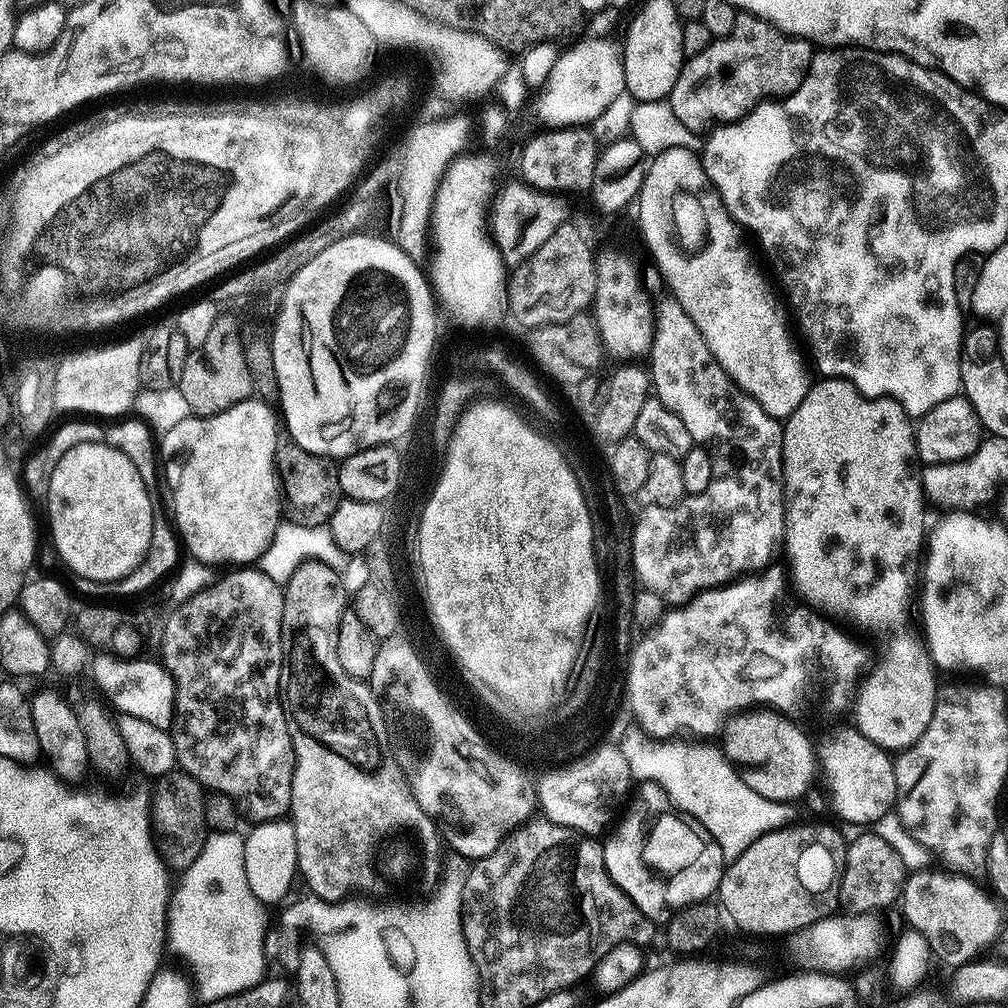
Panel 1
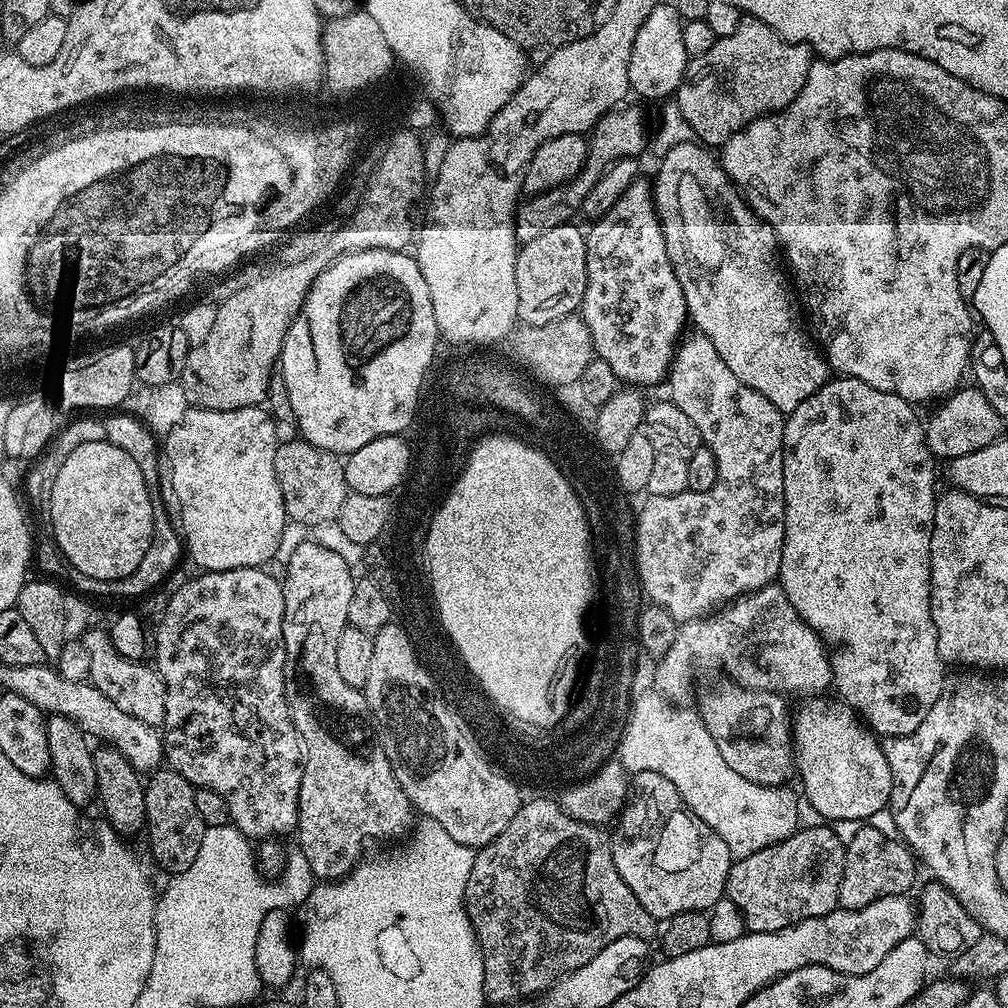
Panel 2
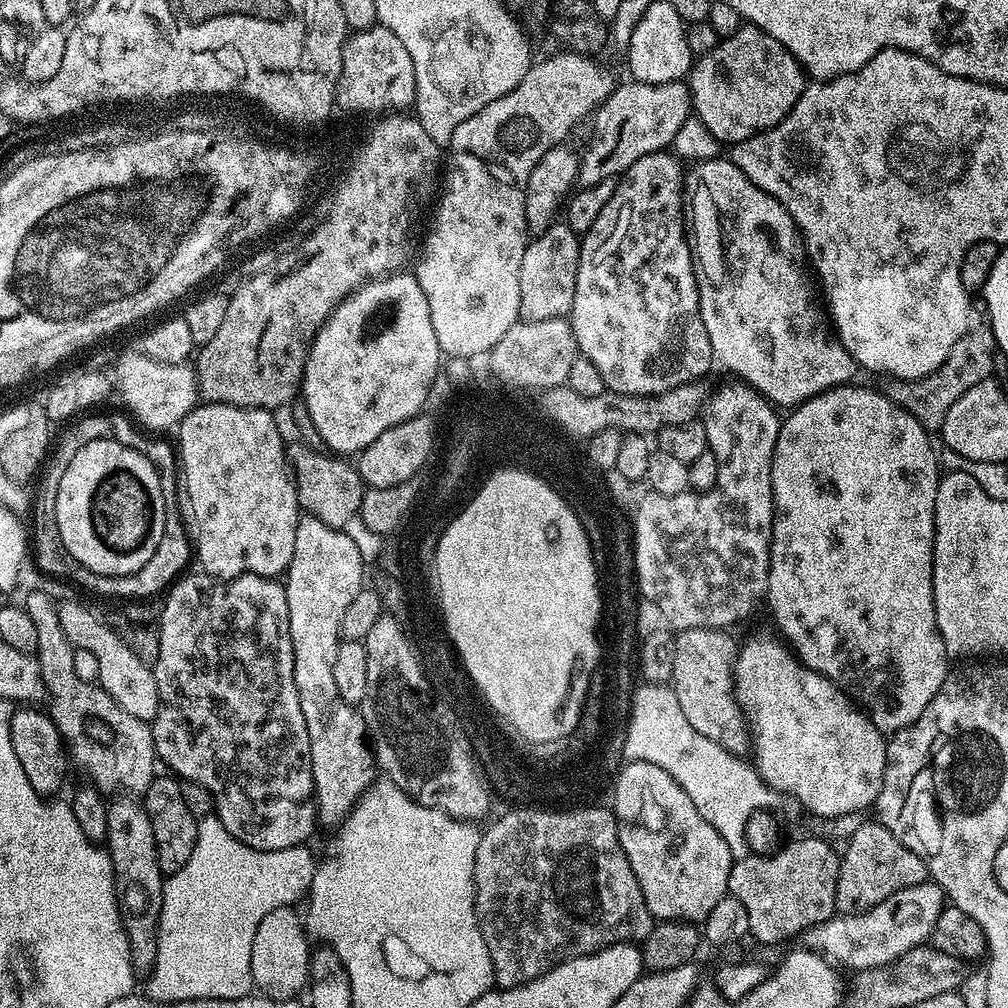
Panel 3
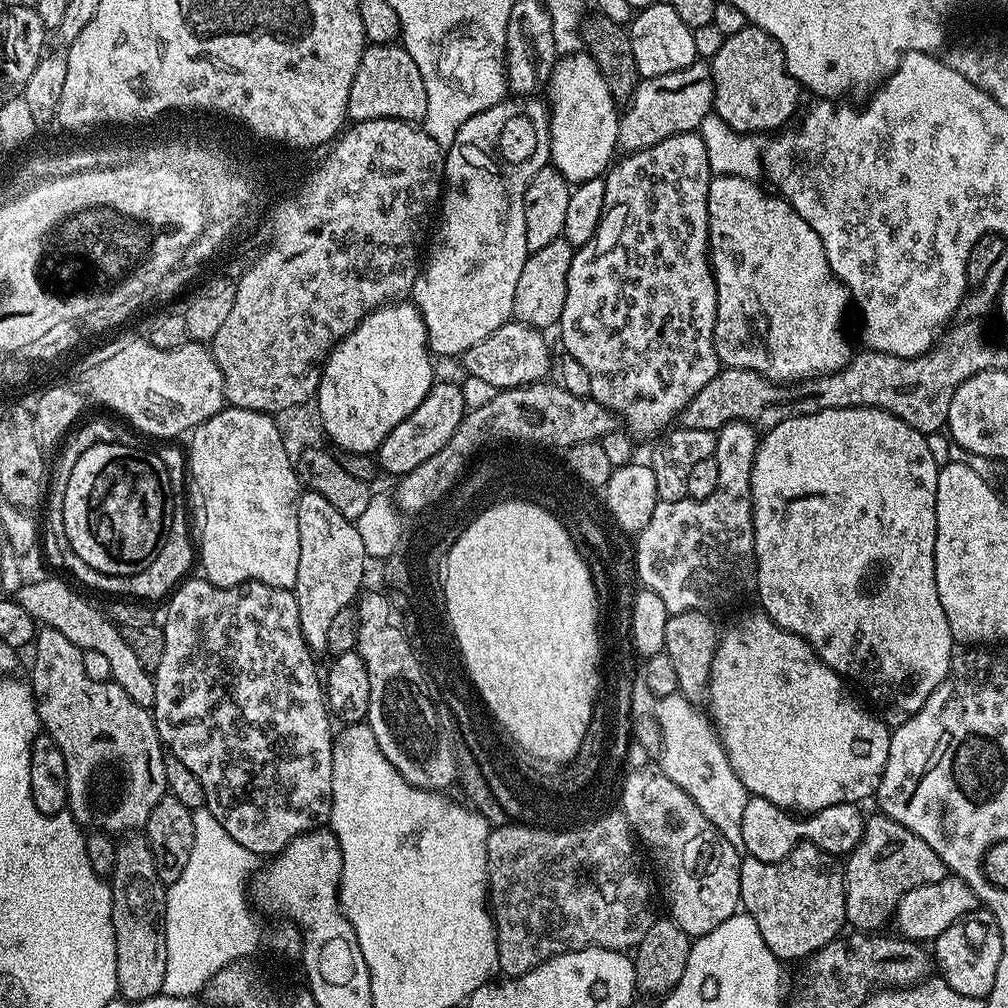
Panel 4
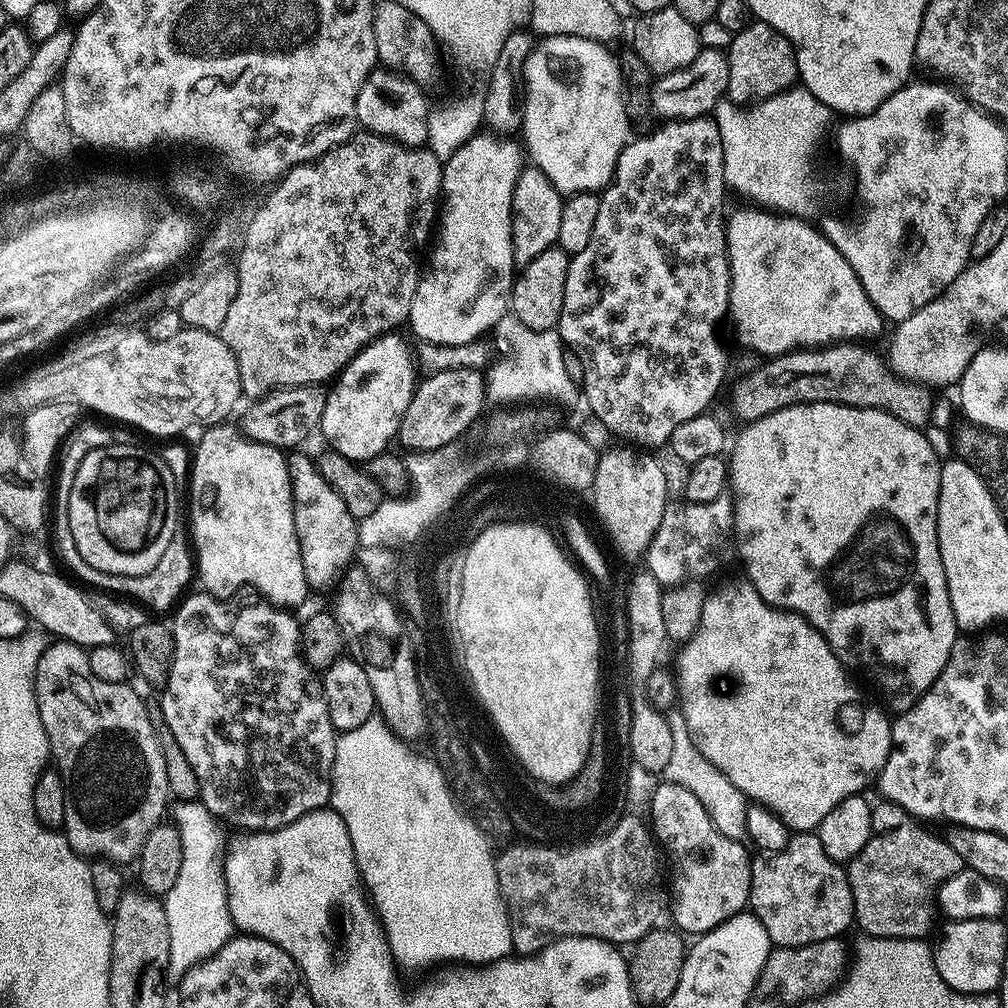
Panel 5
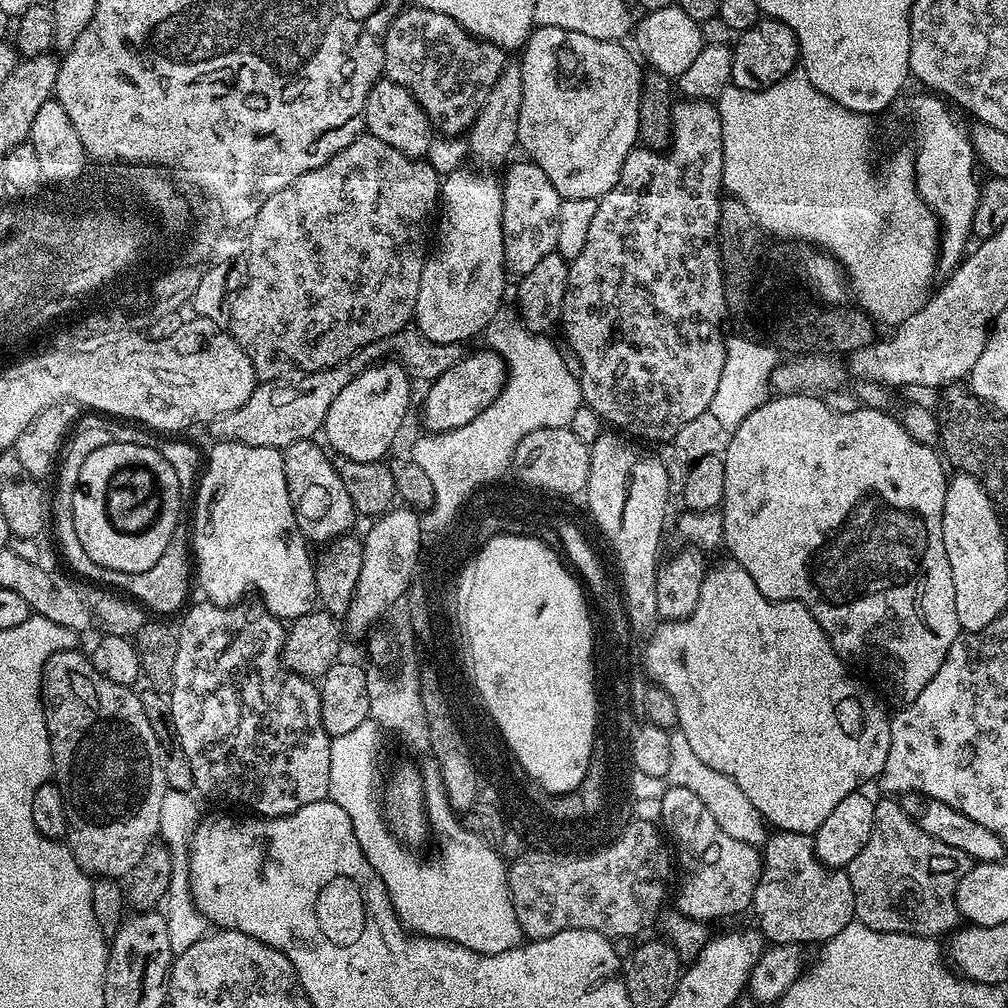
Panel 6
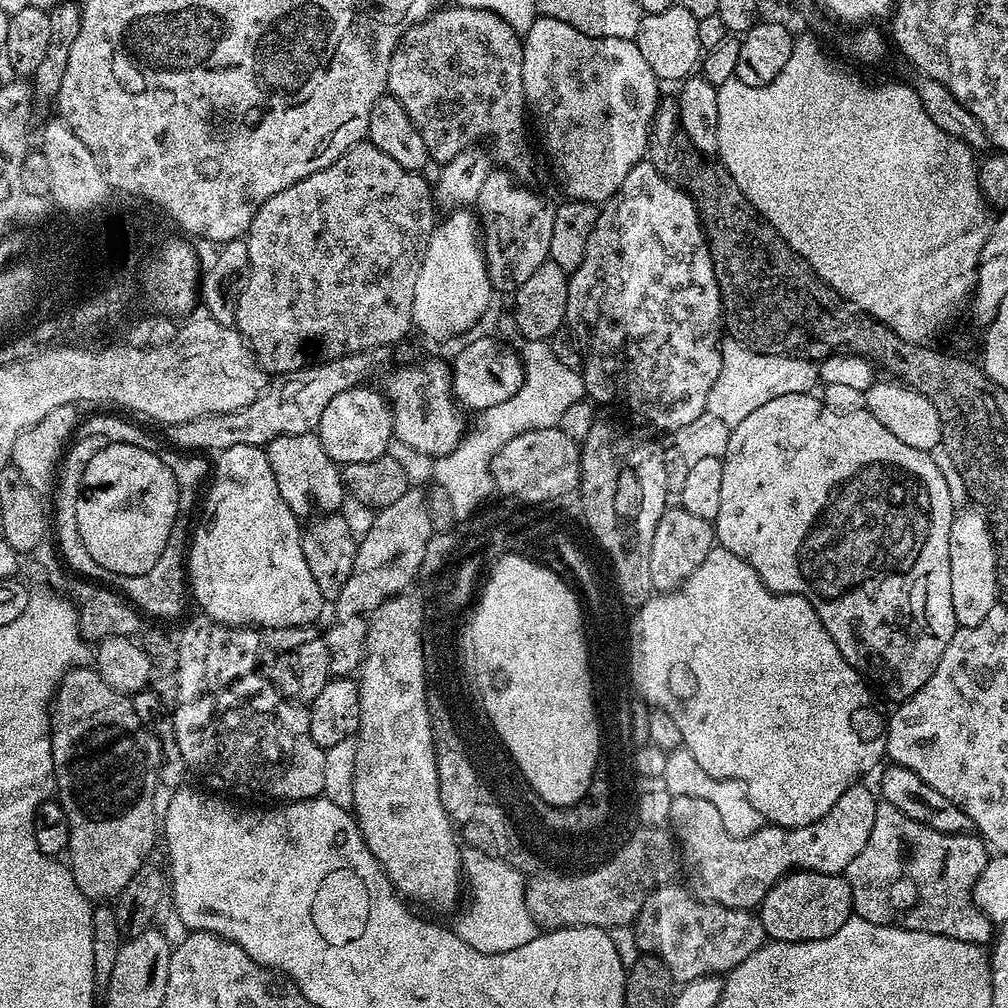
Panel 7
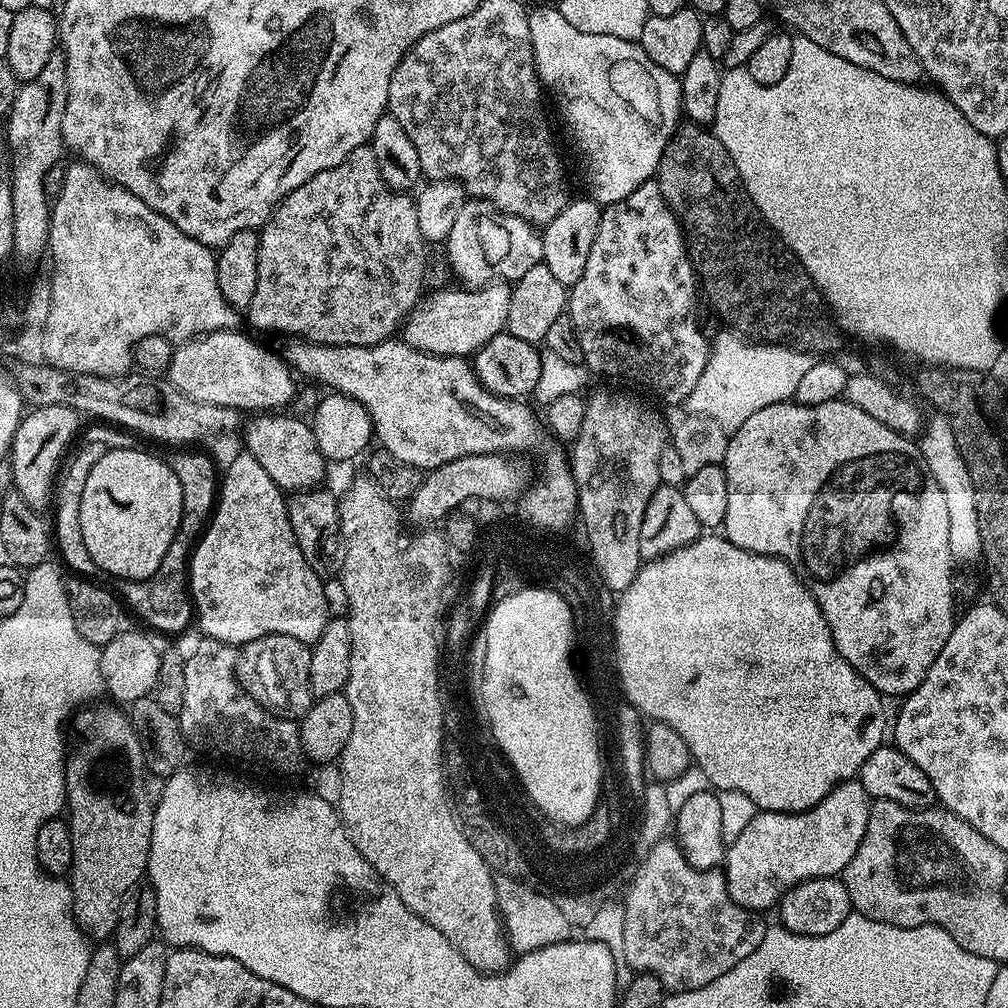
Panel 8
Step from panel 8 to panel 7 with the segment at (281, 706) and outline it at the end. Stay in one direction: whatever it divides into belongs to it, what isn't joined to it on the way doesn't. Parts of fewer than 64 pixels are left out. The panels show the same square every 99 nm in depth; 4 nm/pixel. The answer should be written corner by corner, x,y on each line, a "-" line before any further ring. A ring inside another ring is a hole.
303,624
293,628
278,628
267,637
262,648
262,664
269,680
276,689
297,702
311,702
322,694
322,686
330,679
328,670
328,647
324,632
316,626

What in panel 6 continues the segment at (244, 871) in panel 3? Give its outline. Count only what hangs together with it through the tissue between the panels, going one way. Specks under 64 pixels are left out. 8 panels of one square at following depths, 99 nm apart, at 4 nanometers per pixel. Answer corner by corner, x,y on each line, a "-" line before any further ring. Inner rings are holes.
169,788
162,798
162,815
158,818
160,823
159,839
163,841
169,852
172,853
172,877
166,897
166,915
168,929
170,930
170,946
173,953
179,954
194,946
209,931
209,921
204,919
202,913
192,901
192,887
188,884
188,850
190,847
190,829
193,827
192,815
196,812
193,797
186,792
179,792

